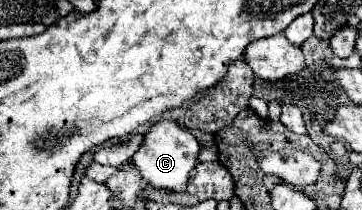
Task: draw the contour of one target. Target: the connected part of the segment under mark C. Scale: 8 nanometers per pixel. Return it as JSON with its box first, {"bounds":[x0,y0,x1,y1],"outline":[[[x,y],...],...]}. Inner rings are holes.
{"bounds":[132,119,200,193],"outline":[[[170,119],[170,121],[160,121],[146,131],[140,149],[132,157],[132,163],[138,167],[142,179],[150,187],[170,193],[180,193],[188,183],[188,173],[198,163],[198,153],[200,153],[198,141],[188,131],[184,131],[180,123]]]}

